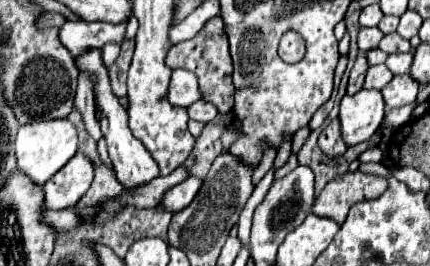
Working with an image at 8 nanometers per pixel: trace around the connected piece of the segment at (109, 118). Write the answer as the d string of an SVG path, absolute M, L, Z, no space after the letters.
M99 50L85 52L77 60L77 66L79 66L79 70L87 68L87 72L91 72L91 80L93 80L93 88L95 88L95 98L97 98L97 102L101 106L101 132L103 132L107 148L109 148L109 158L111 158L115 176L117 176L117 180L121 182L121 186L127 192L133 192L135 188L139 188L139 186L147 184L149 180L157 178L159 176L159 168L157 168L155 160L151 158L151 154L147 152L147 148L143 148L143 144L139 144L133 138L133 134L131 134L131 130L127 126L127 110L119 104L117 96L111 92L111 86L107 82L107 70L105 70L105 64L101 62Z

